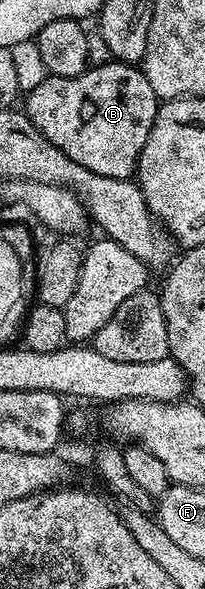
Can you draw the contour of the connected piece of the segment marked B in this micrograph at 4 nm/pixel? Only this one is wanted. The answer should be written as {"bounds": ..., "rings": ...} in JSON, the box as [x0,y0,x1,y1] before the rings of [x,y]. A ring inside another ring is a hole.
{"bounds":[22,62,158,180],"rings":[[[109,62],[89,66],[84,69],[82,74],[78,74],[74,78],[50,74],[39,86],[36,86],[32,92],[27,93],[25,100],[28,101],[22,104],[22,108],[23,111],[28,113],[30,122],[34,122],[34,126],[42,133],[44,139],[51,142],[54,146],[58,146],[58,150],[62,150],[62,154],[66,154],[66,158],[74,158],[74,162],[78,162],[78,166],[86,166],[86,170],[94,170],[94,174],[102,174],[106,178],[130,180],[137,175],[140,167],[142,146],[146,146],[146,138],[150,138],[150,126],[154,126],[154,118],[156,117],[158,107],[158,98],[154,94],[154,86],[150,86],[150,82],[144,77],[144,73],[139,67],[130,64],[121,64],[119,62]]]}

